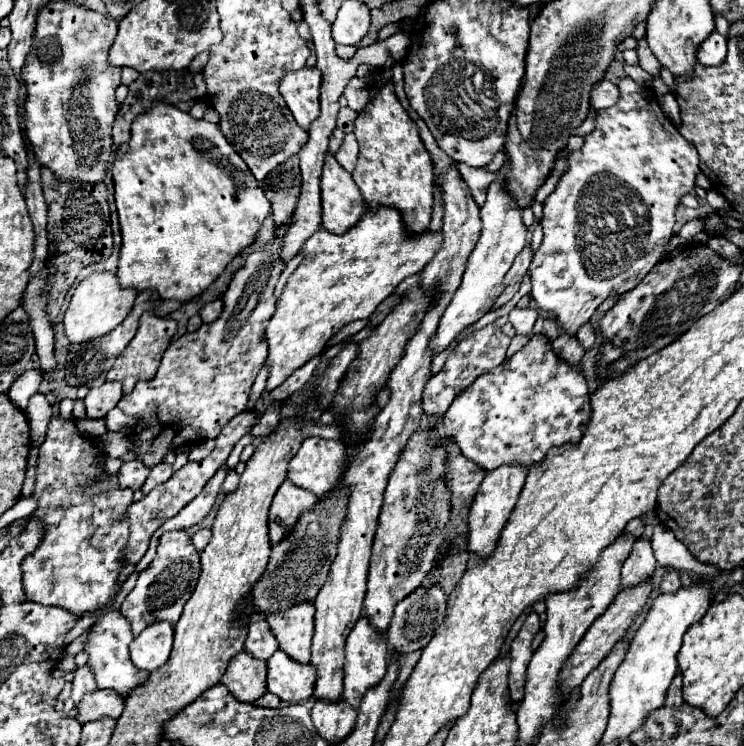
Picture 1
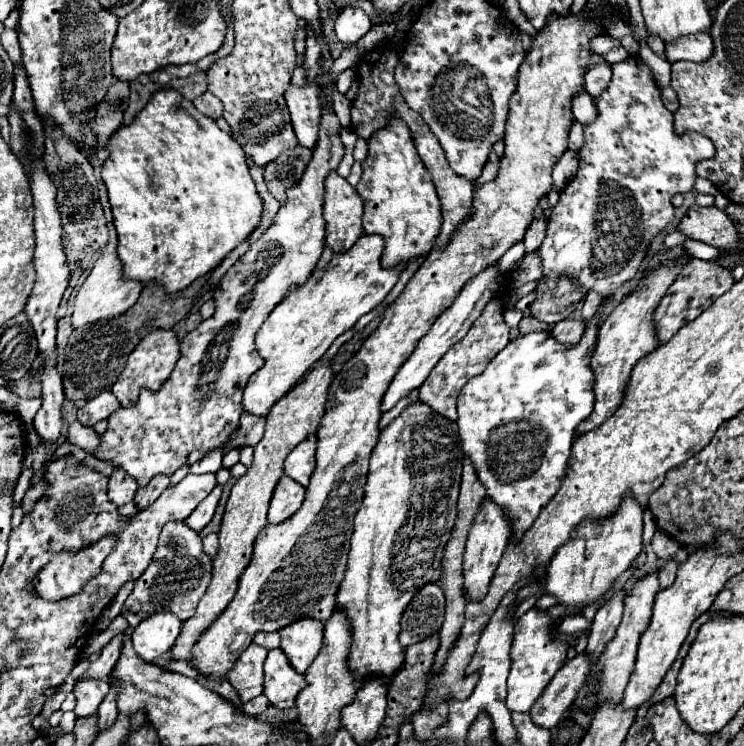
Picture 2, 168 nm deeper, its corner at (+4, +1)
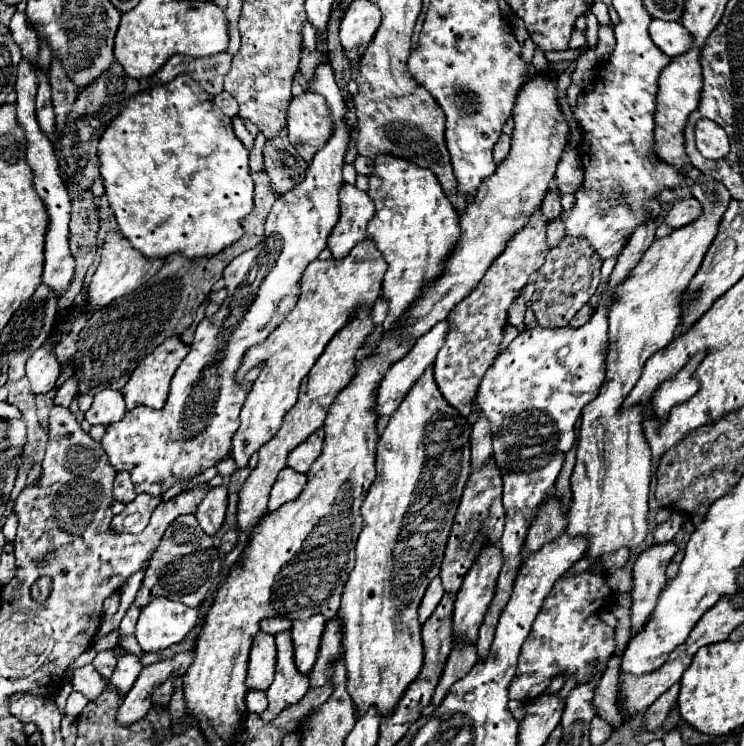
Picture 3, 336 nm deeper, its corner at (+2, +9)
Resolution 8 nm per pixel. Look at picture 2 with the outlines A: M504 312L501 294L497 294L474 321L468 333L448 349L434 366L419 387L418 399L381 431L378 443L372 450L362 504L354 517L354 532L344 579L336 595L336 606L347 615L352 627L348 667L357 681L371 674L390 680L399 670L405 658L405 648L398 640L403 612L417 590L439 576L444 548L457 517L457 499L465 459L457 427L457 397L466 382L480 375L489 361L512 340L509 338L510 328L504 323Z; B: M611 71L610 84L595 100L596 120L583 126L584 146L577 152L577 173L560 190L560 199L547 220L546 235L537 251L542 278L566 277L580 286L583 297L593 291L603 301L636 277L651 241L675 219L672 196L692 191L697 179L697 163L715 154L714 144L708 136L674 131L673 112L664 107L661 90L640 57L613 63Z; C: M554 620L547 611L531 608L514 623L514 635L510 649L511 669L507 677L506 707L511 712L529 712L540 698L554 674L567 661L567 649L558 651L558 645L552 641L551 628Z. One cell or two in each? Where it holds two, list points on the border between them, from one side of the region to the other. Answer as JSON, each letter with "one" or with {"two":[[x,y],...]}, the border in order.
{"A":{"two":[[417,400],[424,402],[436,412],[456,422]]},"B":"one","C":"one"}

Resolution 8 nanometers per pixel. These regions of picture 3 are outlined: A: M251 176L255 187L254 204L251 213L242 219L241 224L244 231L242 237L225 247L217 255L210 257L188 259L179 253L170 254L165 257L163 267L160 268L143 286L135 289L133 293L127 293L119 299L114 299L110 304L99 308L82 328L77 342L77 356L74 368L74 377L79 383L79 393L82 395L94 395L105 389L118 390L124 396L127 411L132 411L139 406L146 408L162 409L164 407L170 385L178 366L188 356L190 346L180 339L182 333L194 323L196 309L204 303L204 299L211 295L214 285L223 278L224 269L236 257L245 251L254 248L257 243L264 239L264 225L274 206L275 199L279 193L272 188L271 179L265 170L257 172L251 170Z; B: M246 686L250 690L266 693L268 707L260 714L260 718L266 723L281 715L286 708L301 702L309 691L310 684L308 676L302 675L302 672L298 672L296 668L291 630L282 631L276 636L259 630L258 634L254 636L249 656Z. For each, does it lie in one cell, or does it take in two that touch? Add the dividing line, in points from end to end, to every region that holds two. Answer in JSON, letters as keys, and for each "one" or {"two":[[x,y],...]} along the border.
{"A":{"two":[[179,338],[174,335],[166,338],[148,354],[134,368],[121,390]]},"B":{"two":[[275,636],[276,662],[274,676],[266,691]]}}

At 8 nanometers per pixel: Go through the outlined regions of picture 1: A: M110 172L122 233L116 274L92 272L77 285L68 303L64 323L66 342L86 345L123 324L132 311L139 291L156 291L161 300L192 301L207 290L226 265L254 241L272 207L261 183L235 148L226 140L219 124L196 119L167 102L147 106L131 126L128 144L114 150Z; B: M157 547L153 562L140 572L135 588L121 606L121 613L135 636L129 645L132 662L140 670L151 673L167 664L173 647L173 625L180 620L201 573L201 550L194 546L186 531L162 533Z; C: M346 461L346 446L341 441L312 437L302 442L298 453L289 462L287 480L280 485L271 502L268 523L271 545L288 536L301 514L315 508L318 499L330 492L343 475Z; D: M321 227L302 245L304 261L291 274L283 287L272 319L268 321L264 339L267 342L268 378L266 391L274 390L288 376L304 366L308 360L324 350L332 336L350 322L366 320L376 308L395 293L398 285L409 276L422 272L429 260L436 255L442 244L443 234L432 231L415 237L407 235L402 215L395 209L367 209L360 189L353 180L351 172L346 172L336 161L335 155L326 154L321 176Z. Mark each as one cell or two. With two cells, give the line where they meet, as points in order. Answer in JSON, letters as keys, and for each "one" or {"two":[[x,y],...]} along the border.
{"A":{"two":[[116,274],[118,282],[123,287],[134,287],[138,291]]},"B":{"two":[[172,625],[165,620],[154,621],[135,637]]},"C":{"two":[[287,480],[295,485],[309,489],[318,498]]},"D":{"two":[[366,208],[357,222],[345,233],[336,234],[321,227]]}}

